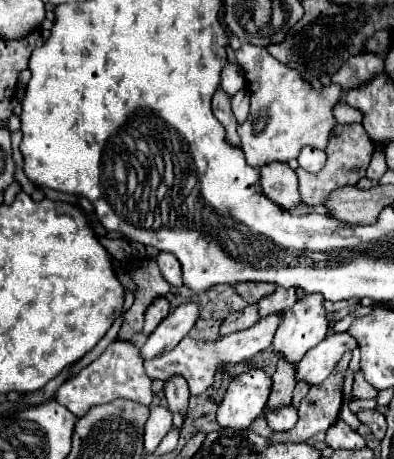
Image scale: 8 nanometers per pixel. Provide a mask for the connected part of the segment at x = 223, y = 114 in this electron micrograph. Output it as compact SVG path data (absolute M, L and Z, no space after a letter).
M218 89L216 95L214 95L214 99L212 99L212 111L214 111L214 117L216 117L216 119L224 125L224 129L226 129L226 141L228 141L232 147L240 147L240 137L238 137L238 133L236 133L238 123L236 123L236 119L234 119L232 109L230 109L230 97L228 97L222 89Z

